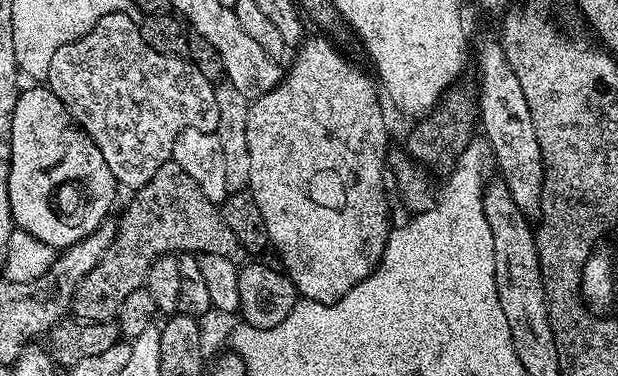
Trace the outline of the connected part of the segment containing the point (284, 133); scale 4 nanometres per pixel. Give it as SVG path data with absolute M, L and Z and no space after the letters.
M308 38L299 49L301 51L291 71L289 67L272 91L266 91L261 98L251 103L245 137L249 137L249 190L257 201L257 209L261 209L261 217L265 217L270 246L279 250L278 262L282 270L293 281L296 292L302 298L329 304L345 297L345 293L352 291L357 284L374 273L379 262L383 260L387 236L393 230L393 222L391 223L390 217L387 216L387 187L383 184L383 170L387 167L387 119L383 116L382 105L379 104L380 92L377 90L376 80L369 79L363 72L347 63L342 53L329 40L310 39Z

